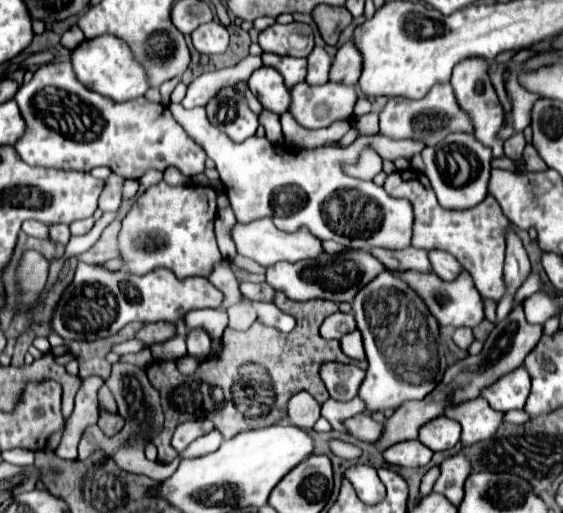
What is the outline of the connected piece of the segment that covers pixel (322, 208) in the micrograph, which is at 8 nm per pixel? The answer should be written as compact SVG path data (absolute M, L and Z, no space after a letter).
M169 104L175 120L193 136L207 156L217 164L217 172L225 184L237 222L247 224L259 218L271 218L277 228L293 232L295 228L309 228L321 240L335 240L349 248L407 248L411 246L411 204L387 196L381 186L347 176L341 170L343 162L355 162L363 146L383 148L401 146L387 136L359 136L345 150L325 146L315 150L291 150L283 144L271 144L267 138L251 136L245 142L233 142L225 132L217 130L205 116L205 108L187 110L181 104Z

